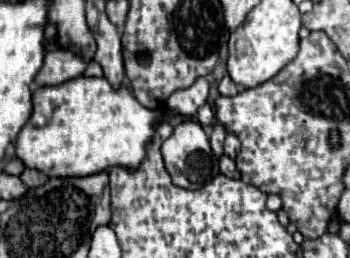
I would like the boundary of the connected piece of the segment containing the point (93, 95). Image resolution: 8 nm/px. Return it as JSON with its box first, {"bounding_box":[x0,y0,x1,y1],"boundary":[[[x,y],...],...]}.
{"bounding_box":[16,75,172,177],"boundary":[[[84,75],[54,87],[40,87],[34,91],[32,101],[34,101],[32,117],[22,127],[16,139],[16,157],[24,163],[24,167],[42,171],[48,177],[84,177],[84,175],[106,171],[116,165],[130,167],[130,169],[138,167],[138,163],[142,163],[142,159],[146,157],[146,145],[154,135],[154,127],[152,127],[154,119],[158,115],[166,119],[172,113],[172,111],[146,109],[134,99],[128,87],[112,89],[112,85],[104,77],[96,79]]]}

